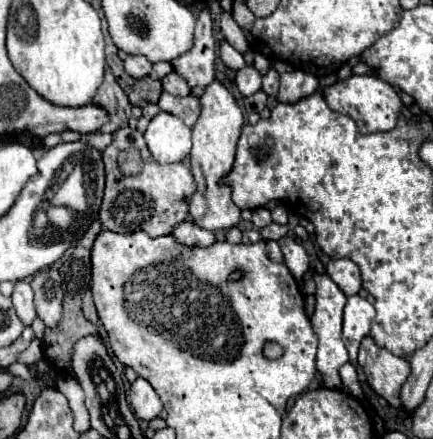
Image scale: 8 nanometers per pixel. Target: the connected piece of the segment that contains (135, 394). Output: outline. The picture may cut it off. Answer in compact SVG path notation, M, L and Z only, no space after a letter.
M138 377L130 387L130 405L134 409L134 415L144 421L158 417L158 413L162 411L162 401L158 393L142 377Z

